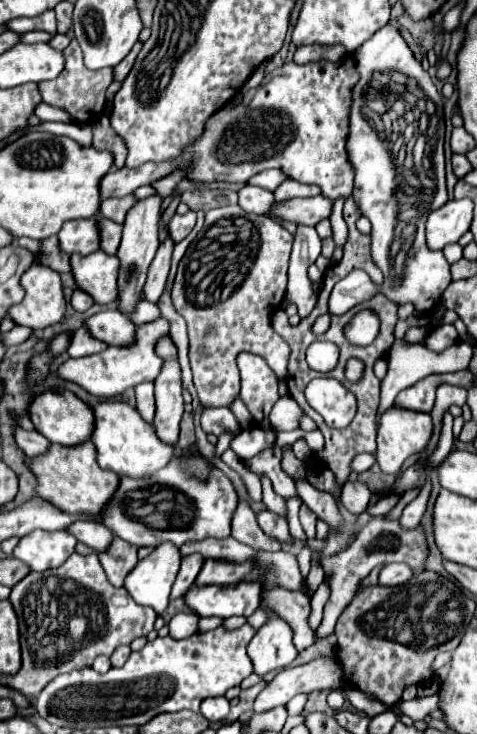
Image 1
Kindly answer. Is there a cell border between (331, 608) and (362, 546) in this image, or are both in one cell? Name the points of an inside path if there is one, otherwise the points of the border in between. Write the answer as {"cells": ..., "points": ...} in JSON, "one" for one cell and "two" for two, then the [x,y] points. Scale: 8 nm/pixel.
{"cells":"one","points":[[350,554]]}

